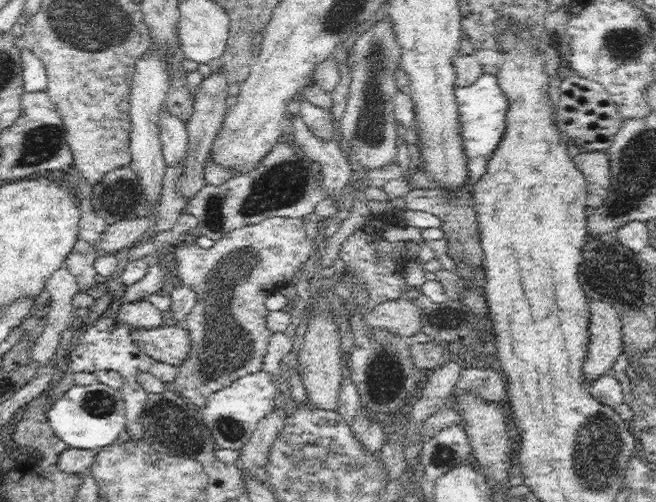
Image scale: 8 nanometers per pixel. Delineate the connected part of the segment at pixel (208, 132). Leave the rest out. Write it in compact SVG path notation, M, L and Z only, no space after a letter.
M220 69L213 72L199 85L199 89L195 94L195 103L193 104L193 113L187 120L187 133L188 133L188 151L184 160L183 171L180 177L175 182L175 187L178 195L186 196L188 200L192 200L204 186L205 182L205 166L209 159L211 146L214 139L218 136L225 114L230 107L226 105L226 97L229 96L228 86L230 82L227 81L227 76Z

